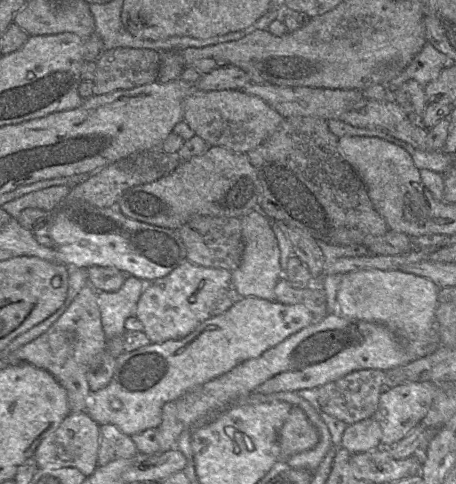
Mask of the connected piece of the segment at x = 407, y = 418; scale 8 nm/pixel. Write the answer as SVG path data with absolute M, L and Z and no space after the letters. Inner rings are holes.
M431 381L411 382L384 389L373 418L381 428L381 445L390 447L403 439L425 417L430 409L437 384Z

